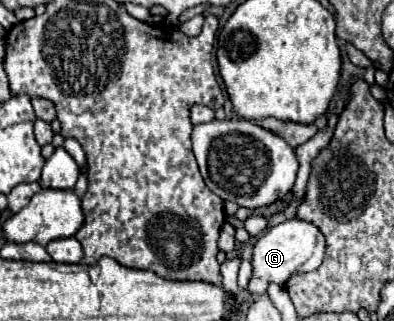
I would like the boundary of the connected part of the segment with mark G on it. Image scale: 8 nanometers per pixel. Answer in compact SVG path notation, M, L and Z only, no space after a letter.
M289 218L273 228L269 228L253 248L253 276L249 282L251 294L263 294L267 290L267 284L277 282L285 284L293 274L299 272L313 272L321 266L325 256L325 236L313 222L305 222L299 218Z

